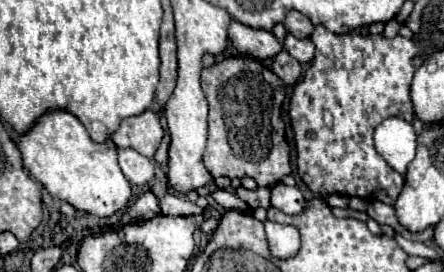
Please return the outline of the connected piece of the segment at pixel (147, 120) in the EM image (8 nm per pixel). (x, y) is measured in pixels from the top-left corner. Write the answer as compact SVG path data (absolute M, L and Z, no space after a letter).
M146 110L138 116L130 116L122 120L118 132L112 134L112 142L118 148L134 148L146 158L152 158L156 148L160 146L164 130L160 126L160 118L156 112Z

